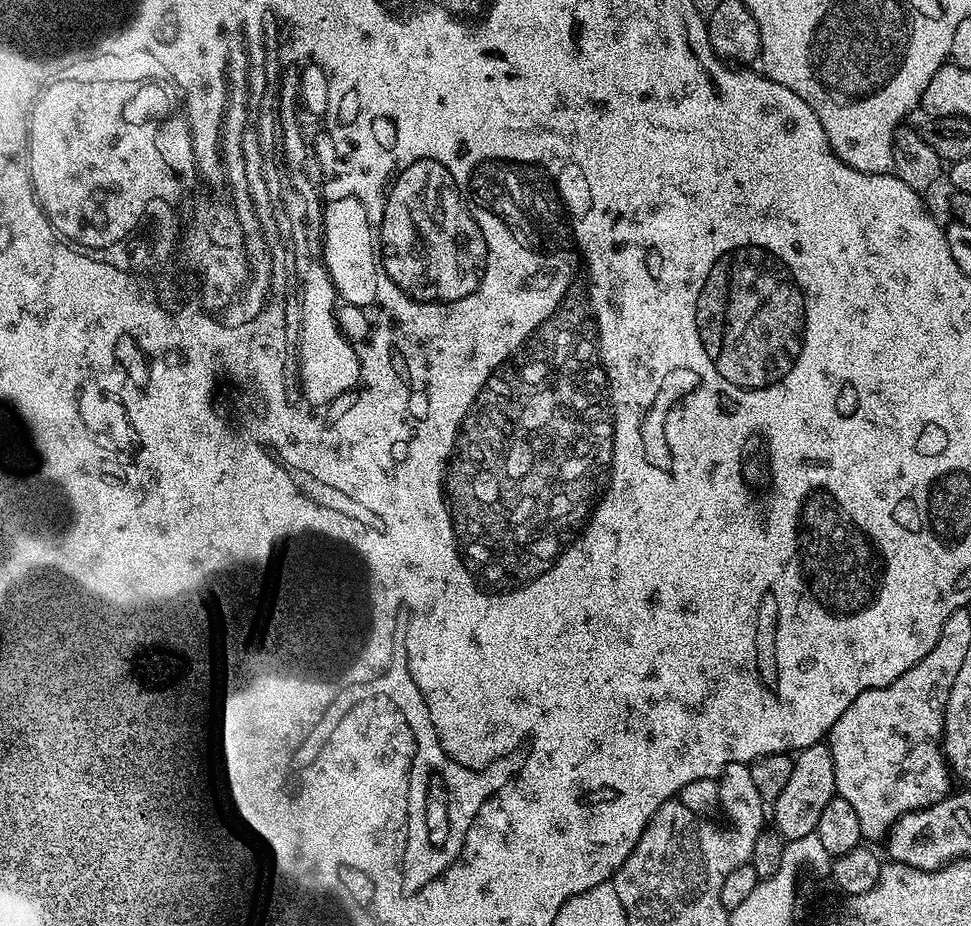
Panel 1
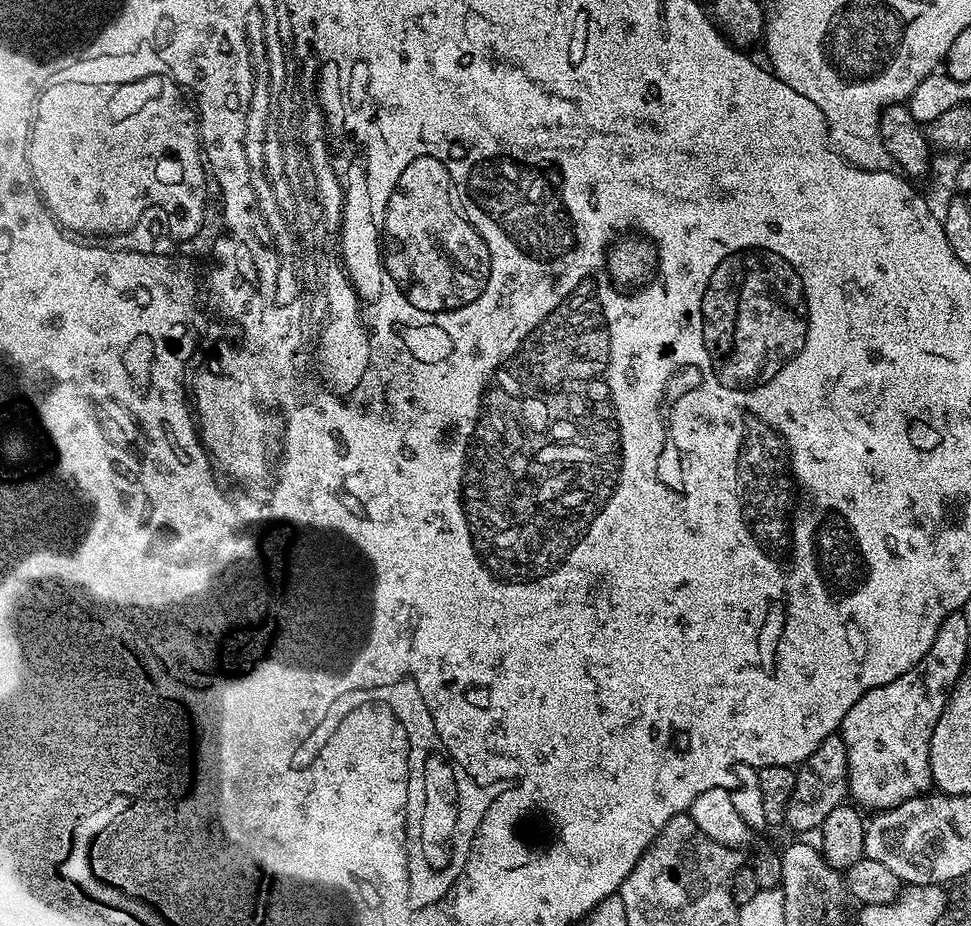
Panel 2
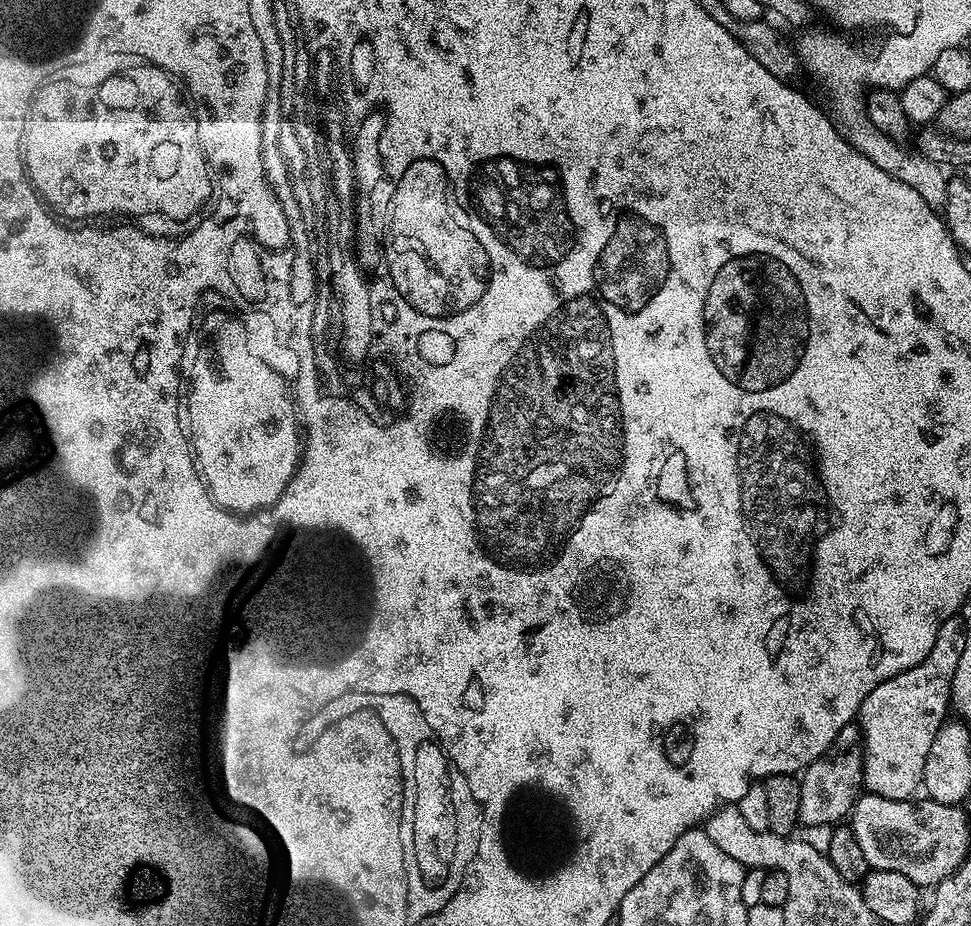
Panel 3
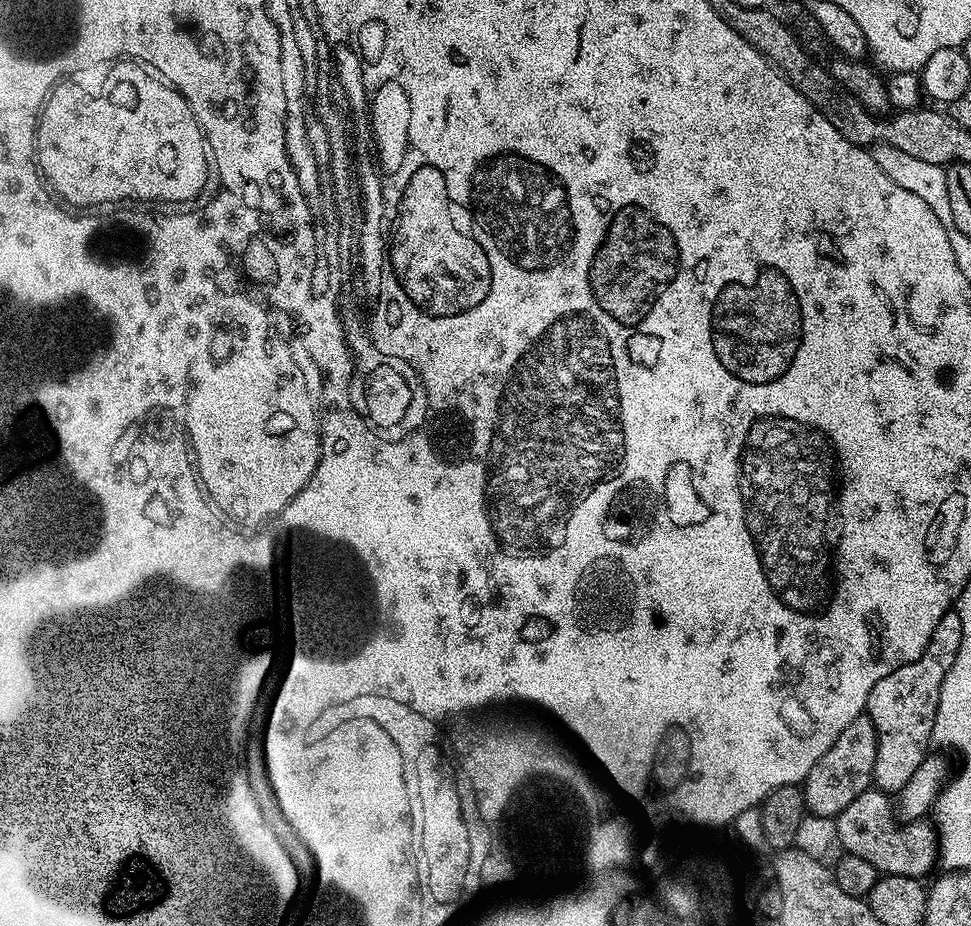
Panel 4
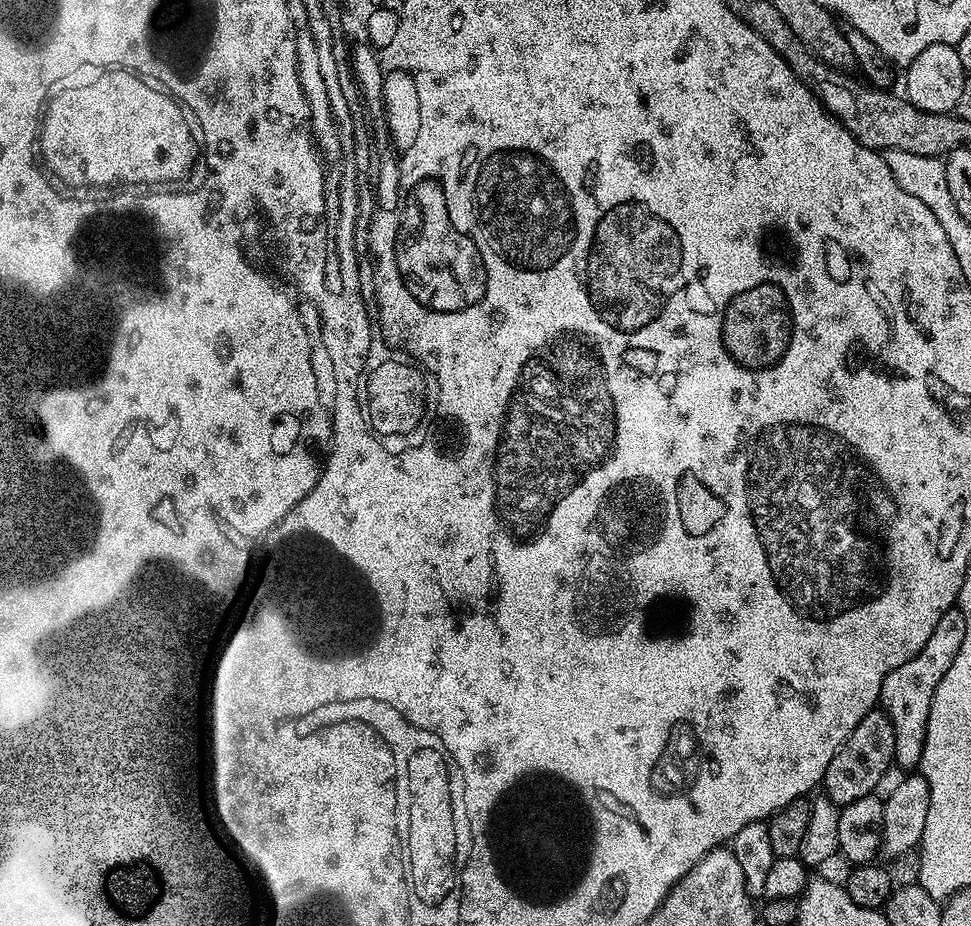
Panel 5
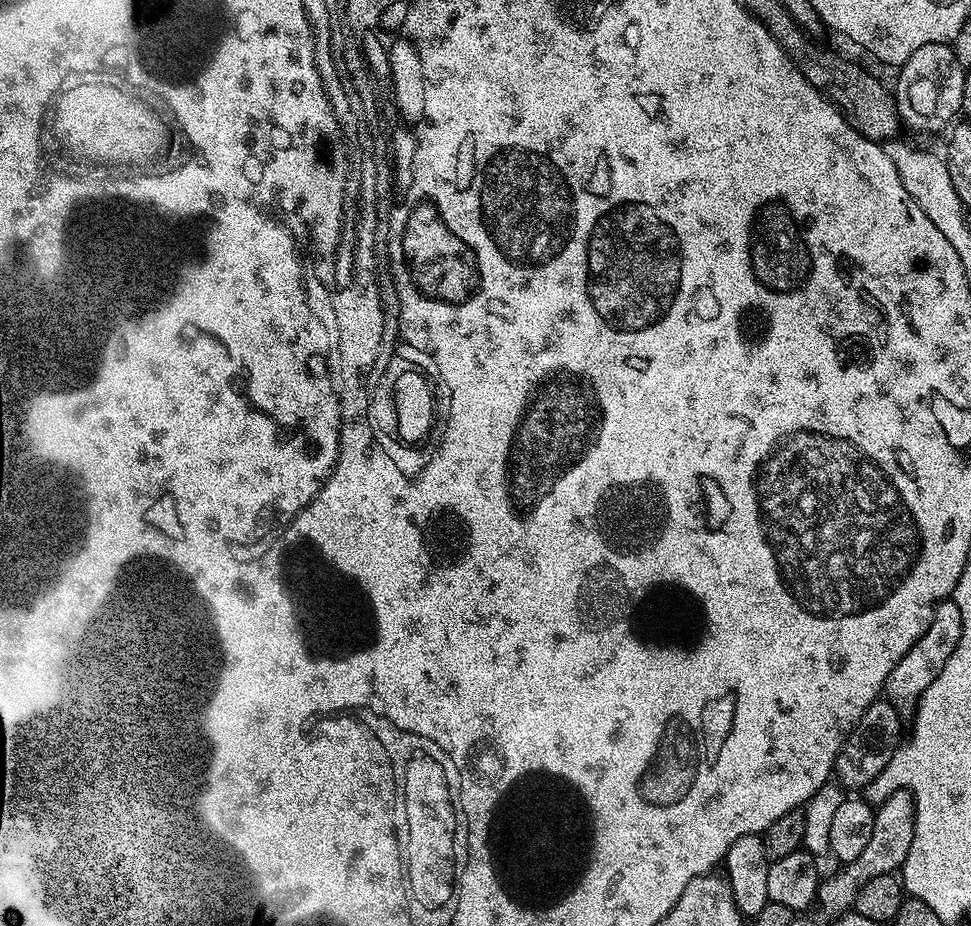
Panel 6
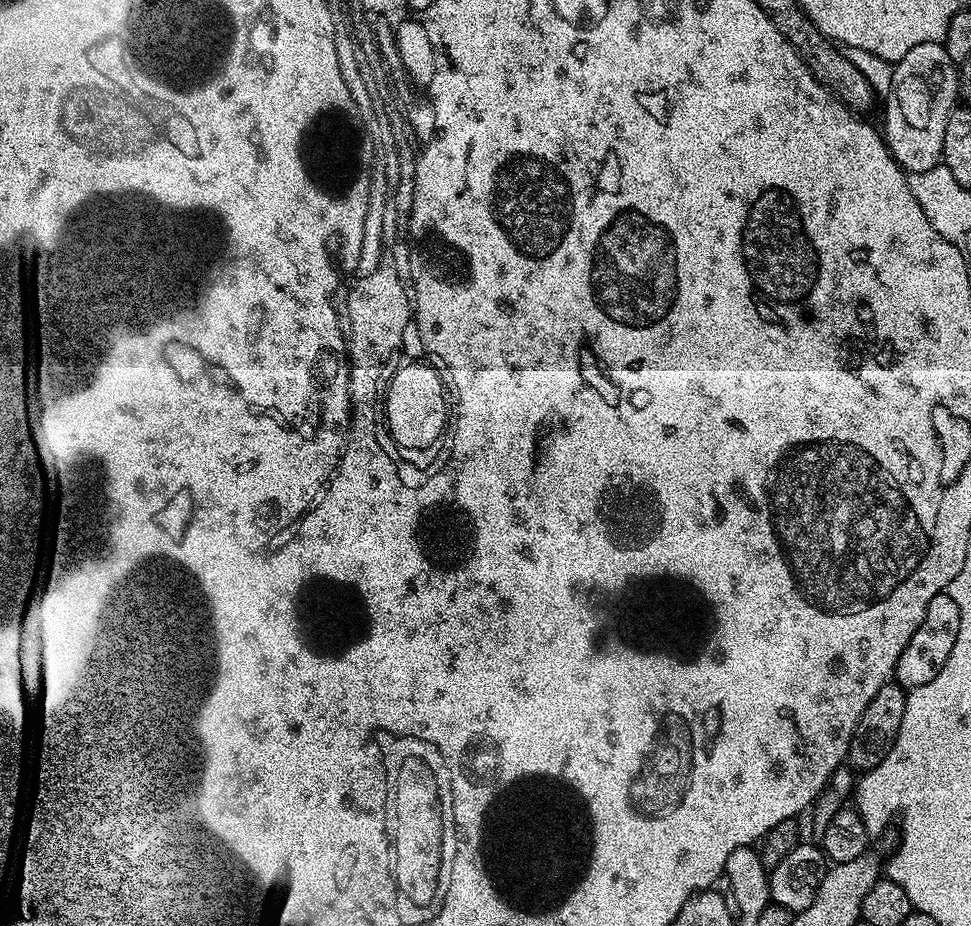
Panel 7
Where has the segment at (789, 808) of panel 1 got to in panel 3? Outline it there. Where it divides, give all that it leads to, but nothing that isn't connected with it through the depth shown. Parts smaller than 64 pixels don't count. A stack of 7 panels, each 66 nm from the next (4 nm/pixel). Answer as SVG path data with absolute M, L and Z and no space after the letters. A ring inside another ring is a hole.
M855 723L847 724L838 734L831 749L809 764L799 777L800 797L798 798L799 823L820 828L823 824L836 826L851 813L852 807L862 795L864 788L864 749L860 729Z

